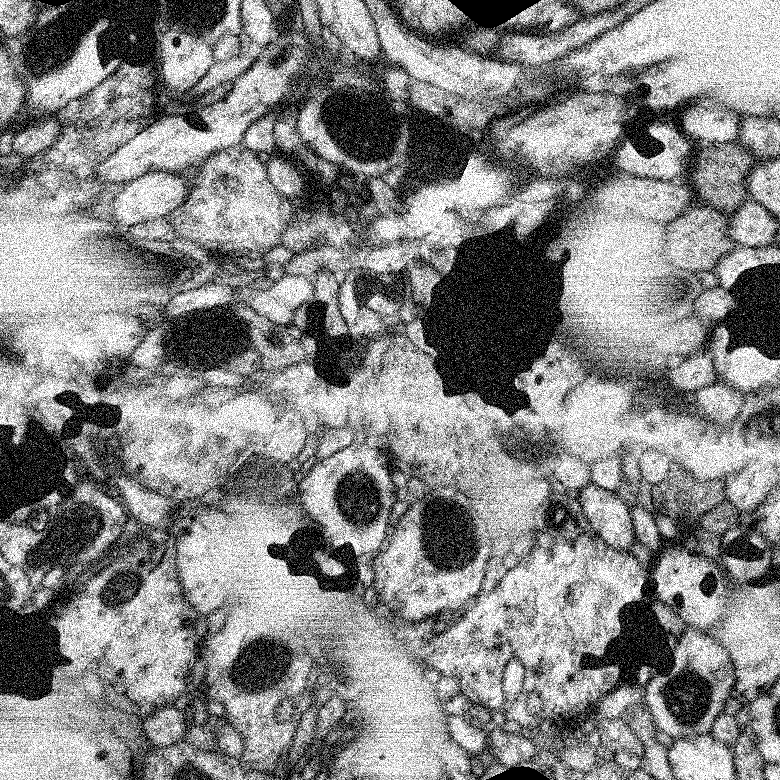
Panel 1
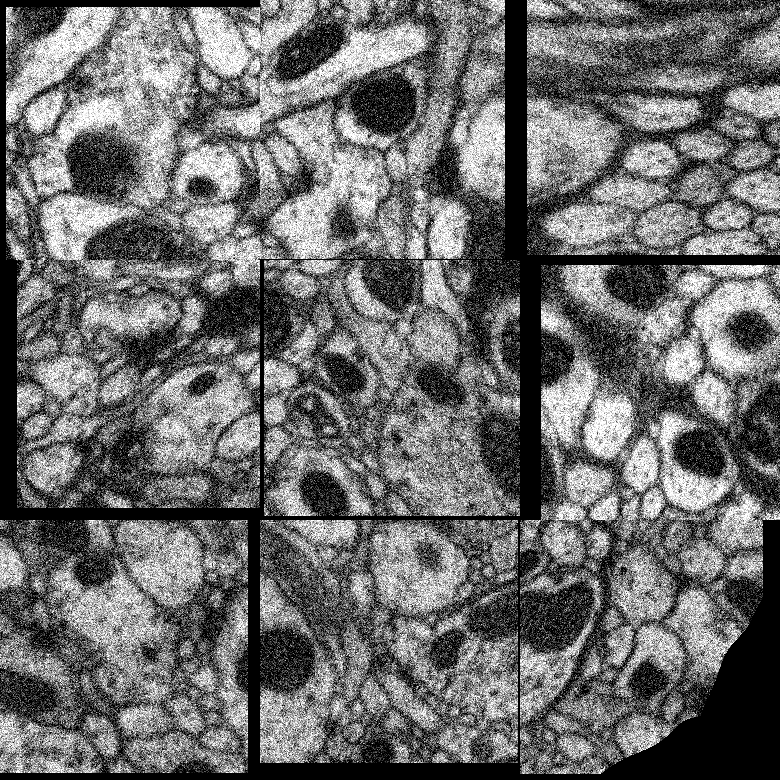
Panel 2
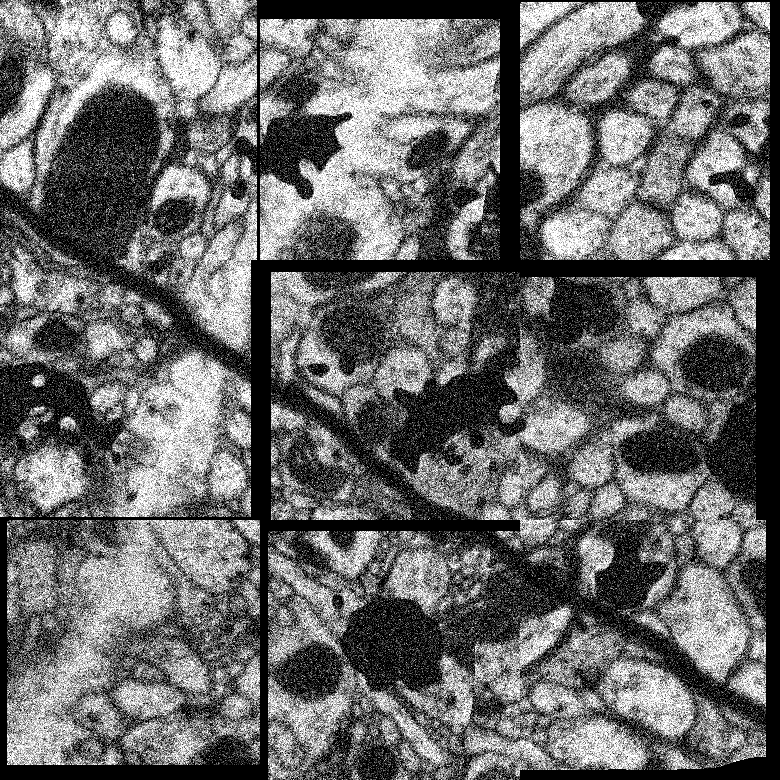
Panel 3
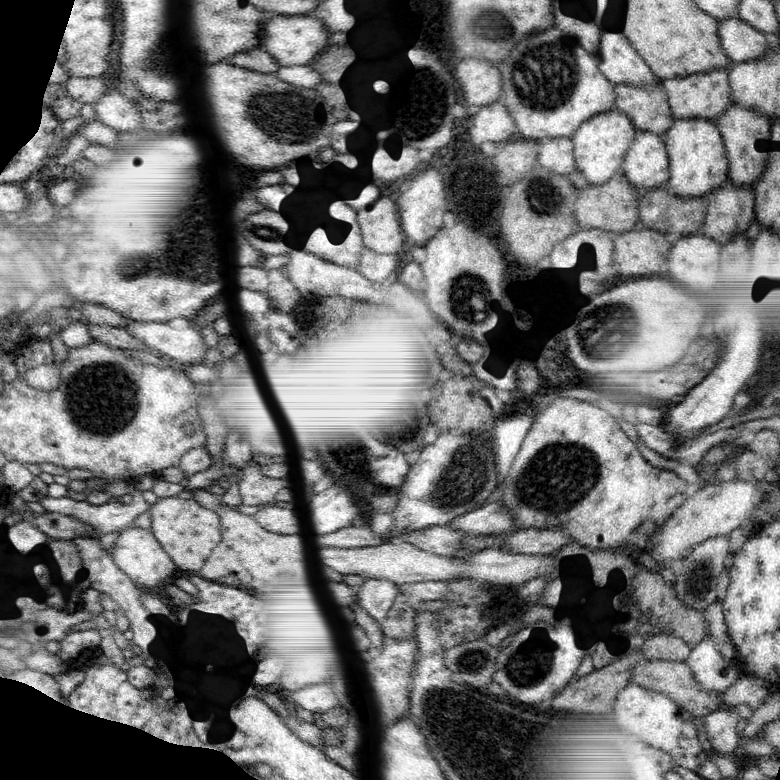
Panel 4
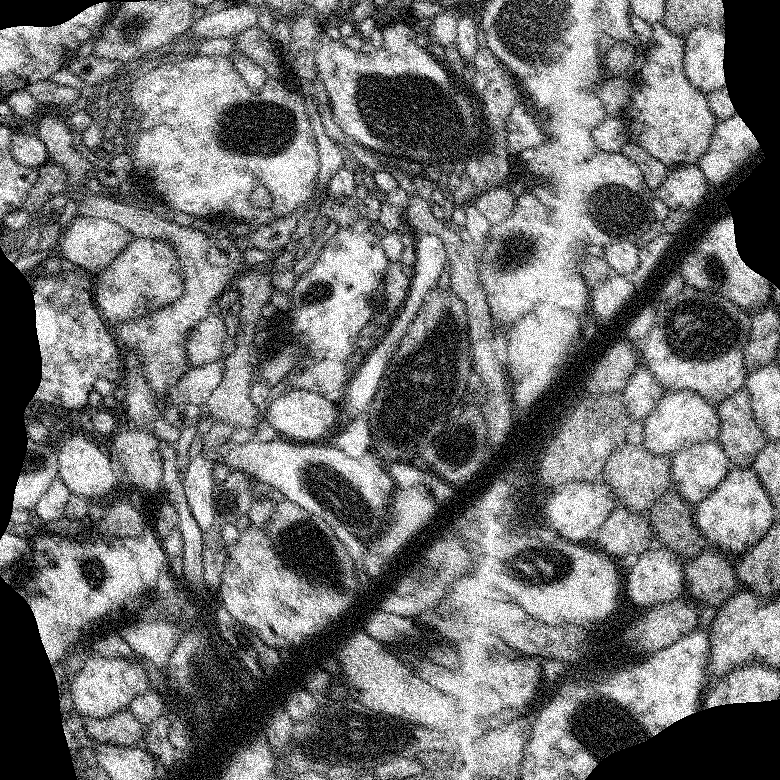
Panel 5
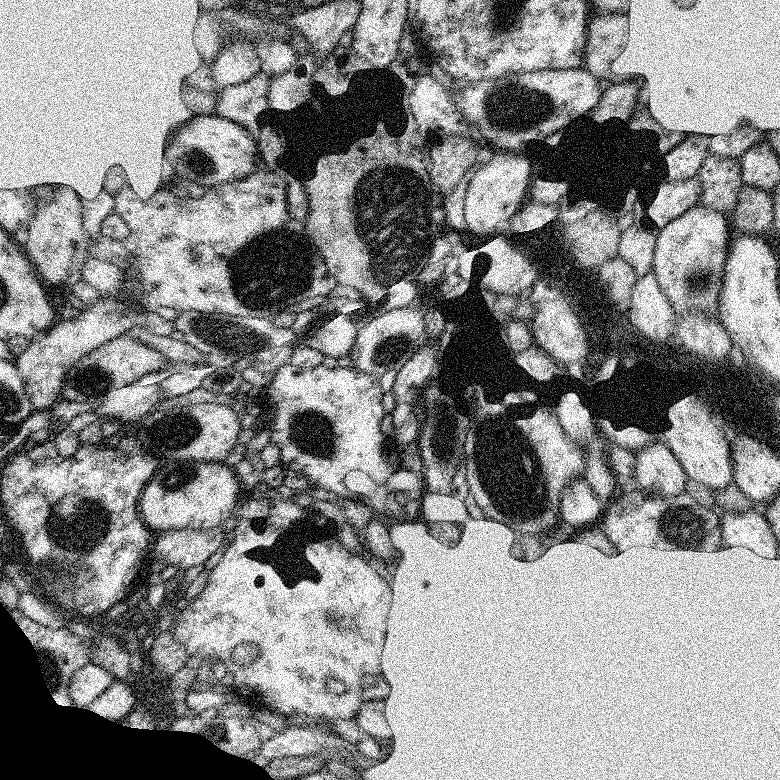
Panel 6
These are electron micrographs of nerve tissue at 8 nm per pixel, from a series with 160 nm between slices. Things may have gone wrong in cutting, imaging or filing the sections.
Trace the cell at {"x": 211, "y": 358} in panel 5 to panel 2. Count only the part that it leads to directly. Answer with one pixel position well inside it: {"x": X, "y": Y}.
{"x": 244, "y": 436}

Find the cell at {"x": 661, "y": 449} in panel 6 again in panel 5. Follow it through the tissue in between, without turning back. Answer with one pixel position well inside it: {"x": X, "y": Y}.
{"x": 622, "y": 257}

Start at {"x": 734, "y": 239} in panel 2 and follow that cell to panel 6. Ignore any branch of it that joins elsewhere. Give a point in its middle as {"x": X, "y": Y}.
{"x": 659, "y": 205}

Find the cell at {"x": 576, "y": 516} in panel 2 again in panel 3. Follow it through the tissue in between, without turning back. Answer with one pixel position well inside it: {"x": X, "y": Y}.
{"x": 516, "y": 489}

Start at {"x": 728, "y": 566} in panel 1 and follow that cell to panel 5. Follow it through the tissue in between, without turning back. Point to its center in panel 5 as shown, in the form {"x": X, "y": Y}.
{"x": 684, "y": 192}

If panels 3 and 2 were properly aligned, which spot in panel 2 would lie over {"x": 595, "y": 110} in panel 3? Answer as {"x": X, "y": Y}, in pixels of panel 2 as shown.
{"x": 607, "y": 126}

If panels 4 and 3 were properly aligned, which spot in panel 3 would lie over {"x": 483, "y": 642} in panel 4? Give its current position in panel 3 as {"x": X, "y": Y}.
{"x": 183, "y": 256}

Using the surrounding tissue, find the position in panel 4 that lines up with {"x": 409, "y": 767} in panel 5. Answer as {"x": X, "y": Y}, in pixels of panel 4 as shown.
{"x": 736, "y": 572}

